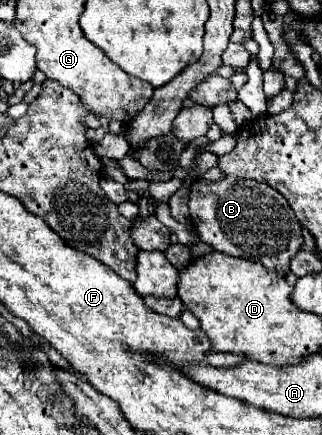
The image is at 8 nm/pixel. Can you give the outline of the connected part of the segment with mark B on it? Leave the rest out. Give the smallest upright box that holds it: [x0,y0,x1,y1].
[188,168,304,276]

